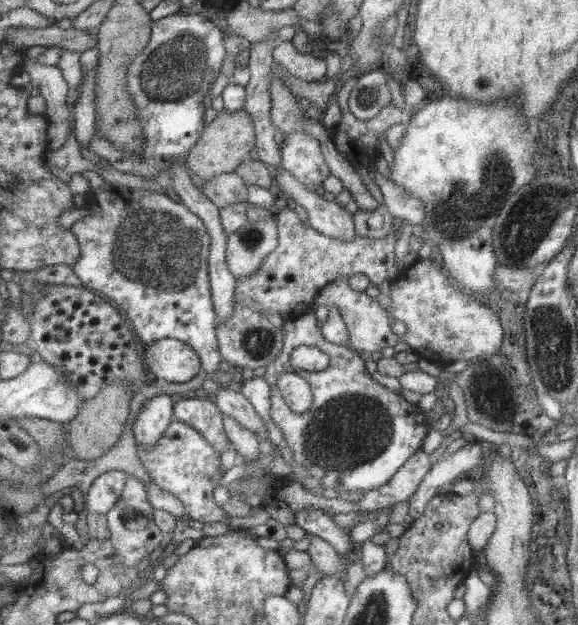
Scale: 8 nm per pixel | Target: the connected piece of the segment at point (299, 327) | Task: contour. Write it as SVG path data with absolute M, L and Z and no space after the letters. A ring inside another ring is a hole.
M315 310L308 311L294 320L285 321L282 354L266 367L267 371L263 377L271 388L272 425L283 434L286 446L293 452L295 464L303 466L321 484L323 489L333 488L339 492L355 492L356 490L367 492L387 484L395 472L409 460L409 456L422 450L424 439L430 430L428 417L418 403L409 402L400 393L390 390L370 378L365 360L355 351L346 346L327 342L319 330L317 322ZM301 345L321 349L329 355L330 366L318 374L309 374L307 371L293 368L290 362L291 354L295 348ZM283 374L299 374L309 383L314 401L311 408L303 414L293 412L283 398L278 386L278 379Z

